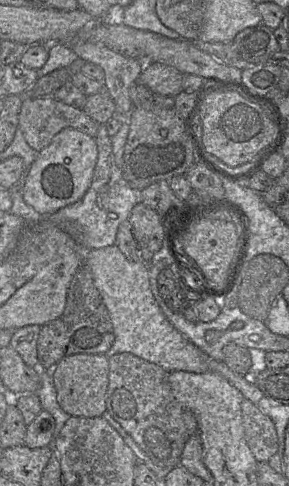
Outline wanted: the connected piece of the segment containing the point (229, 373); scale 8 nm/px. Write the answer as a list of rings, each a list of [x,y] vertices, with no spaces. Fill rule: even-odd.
[[[113,244],[86,252],[84,264],[92,273],[94,285],[108,309],[113,325],[115,340],[105,353],[108,358],[118,353],[129,352],[160,366],[167,372],[215,372],[236,387],[244,399],[255,405],[263,398],[264,394],[256,385],[243,375],[232,371],[225,362],[208,356],[171,324],[153,296],[148,265],[145,262],[128,260],[118,246]]]

